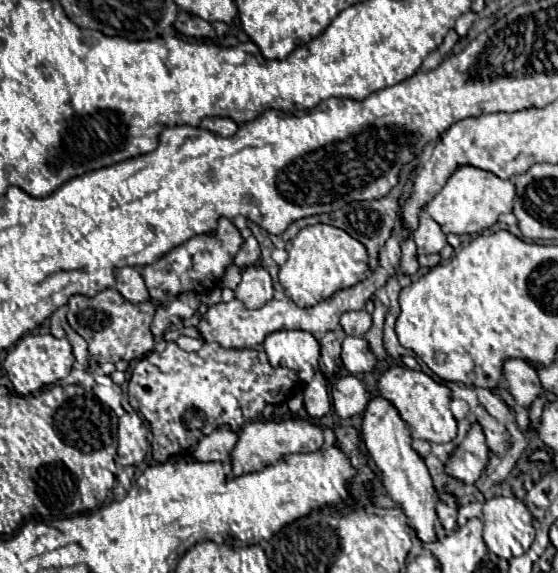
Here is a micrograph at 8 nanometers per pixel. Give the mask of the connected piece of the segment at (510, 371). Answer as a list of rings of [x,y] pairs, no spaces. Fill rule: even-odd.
[[[506,359],[502,365],[502,375],[518,405],[530,407],[532,401],[542,393],[536,369],[524,359]]]

